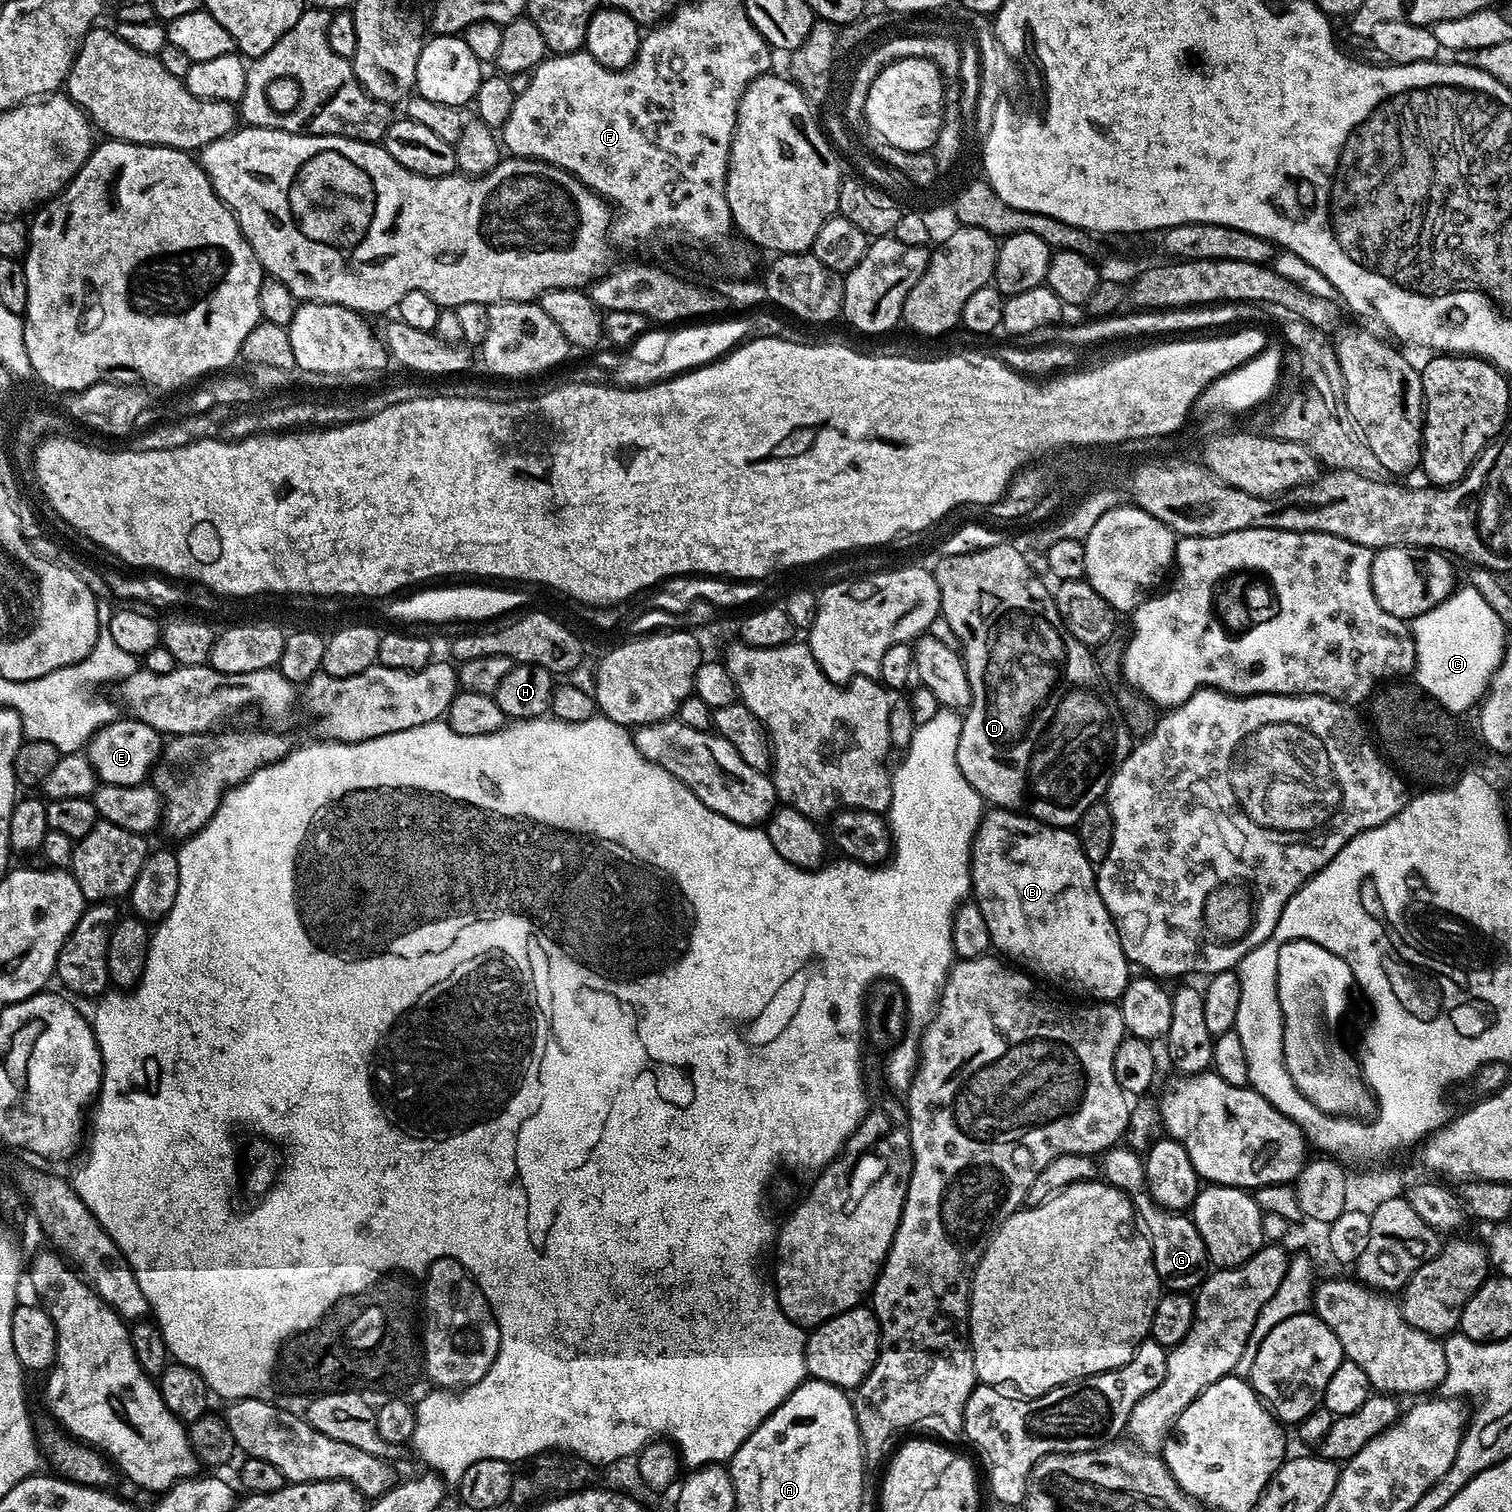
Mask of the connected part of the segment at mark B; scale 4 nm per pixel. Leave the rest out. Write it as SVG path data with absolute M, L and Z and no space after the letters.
M993 807L991 810L985 811L984 817L980 819L980 825L976 831L976 840L972 844L971 895L974 897L974 902L980 908L982 918L986 918L986 930L990 930L992 948L997 953L1005 952L1005 954L1000 954L1007 957L1009 961L1031 970L1037 977L1045 976L1052 984L1061 984L1062 987L1069 988L1072 992L1077 992L1080 998L1087 998L1092 1002L1119 1001L1120 995L1126 990L1130 979L1128 972L1130 961L1126 958L1126 954L1122 950L1122 942L1118 938L1118 930L1114 926L1112 916L1106 910L1106 906L1098 894L1096 868L1086 858L1086 854L1082 850L1080 840L1076 837L1075 831L1066 828L1057 828L1054 824L1043 824L1042 821L1036 820L1032 816L1025 816L1024 813L1011 808Z

